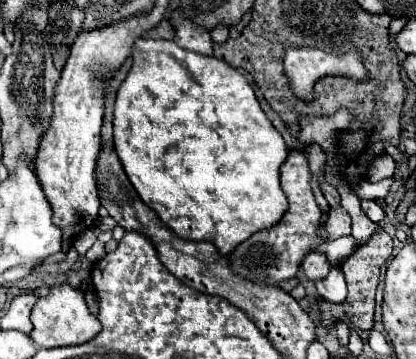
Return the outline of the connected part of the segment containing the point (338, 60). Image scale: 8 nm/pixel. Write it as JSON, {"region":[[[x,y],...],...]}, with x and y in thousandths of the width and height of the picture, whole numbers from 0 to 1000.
{"region":[[[690,134],[680,178],[700,256],[719,267],[728,284],[752,284],[752,240],[776,212],[834,212],[844,223],[868,223],[868,228],[887,223],[887,201],[873,184],[868,150],[858,139],[839,139],[834,150],[800,150],[800,145],[776,145],[767,134]]]}

